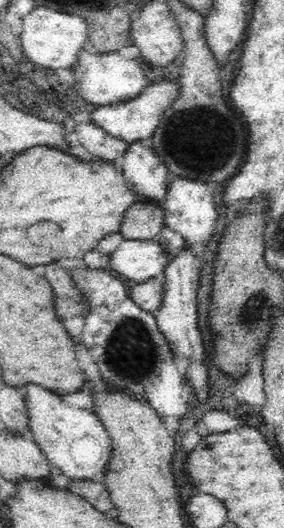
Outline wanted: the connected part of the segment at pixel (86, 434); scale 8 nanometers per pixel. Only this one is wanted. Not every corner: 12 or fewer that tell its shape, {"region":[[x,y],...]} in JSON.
{"region":[[25,390],[30,438],[77,480],[105,477],[114,442],[99,415]]}

